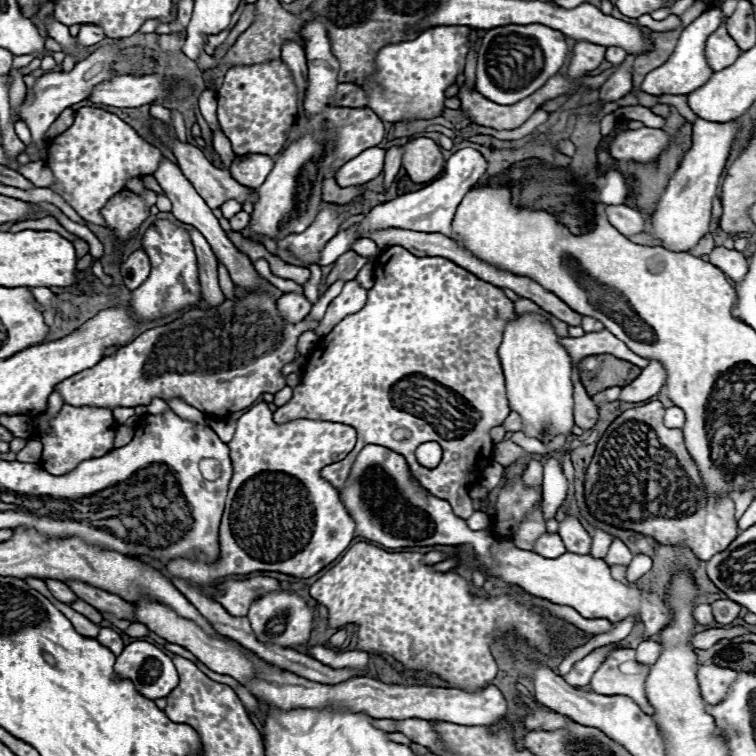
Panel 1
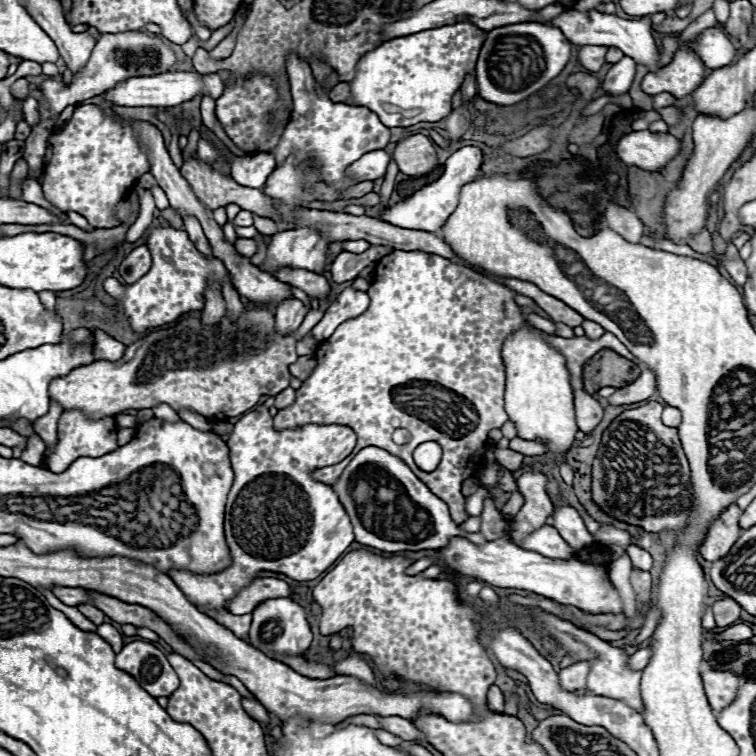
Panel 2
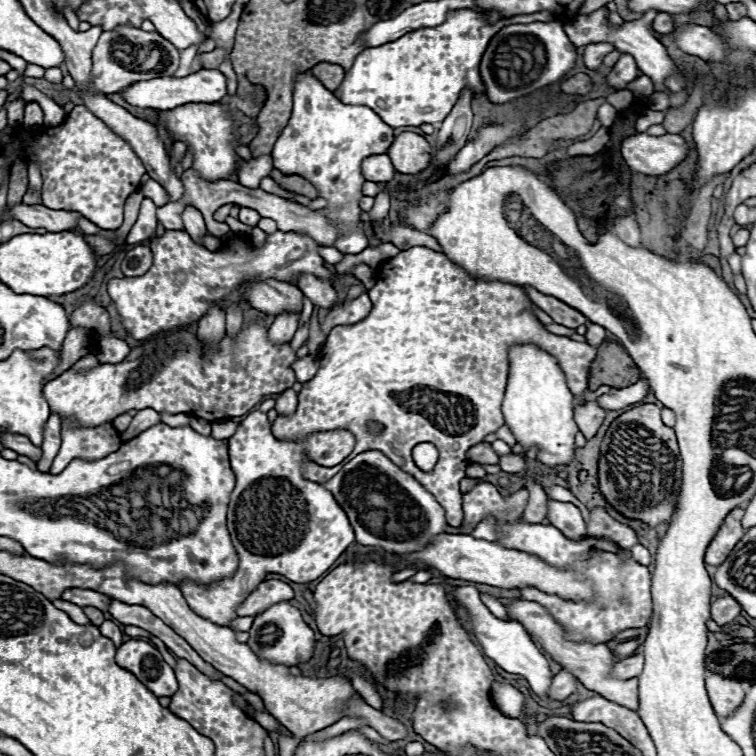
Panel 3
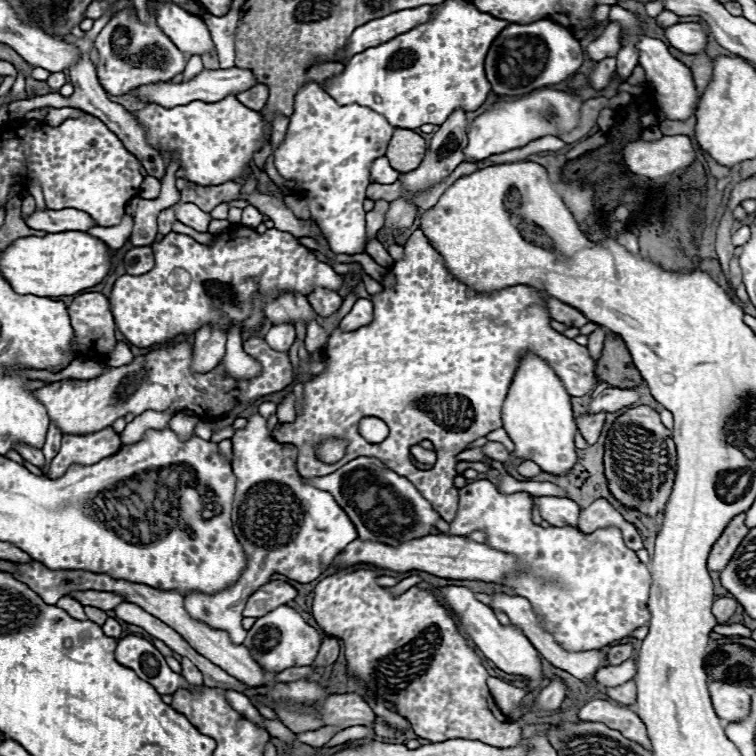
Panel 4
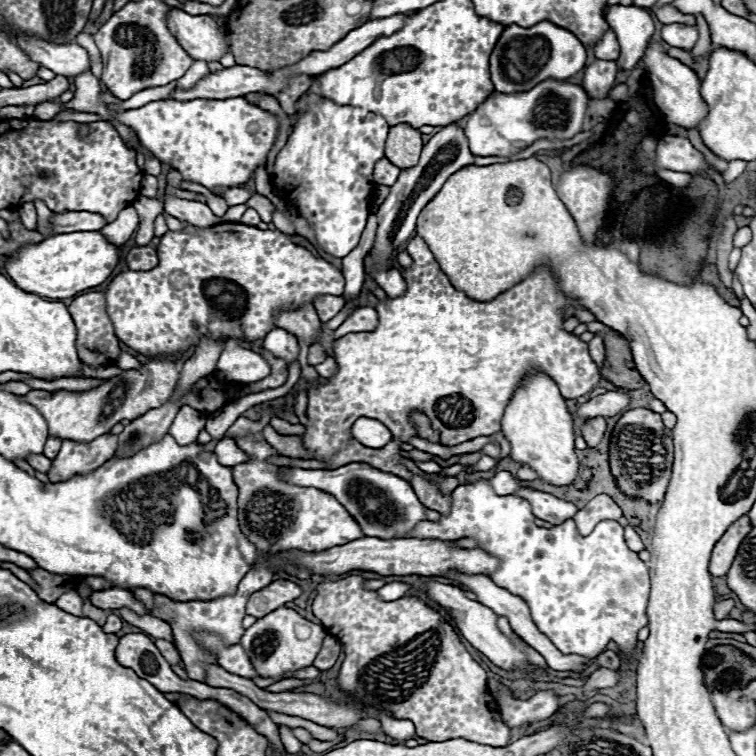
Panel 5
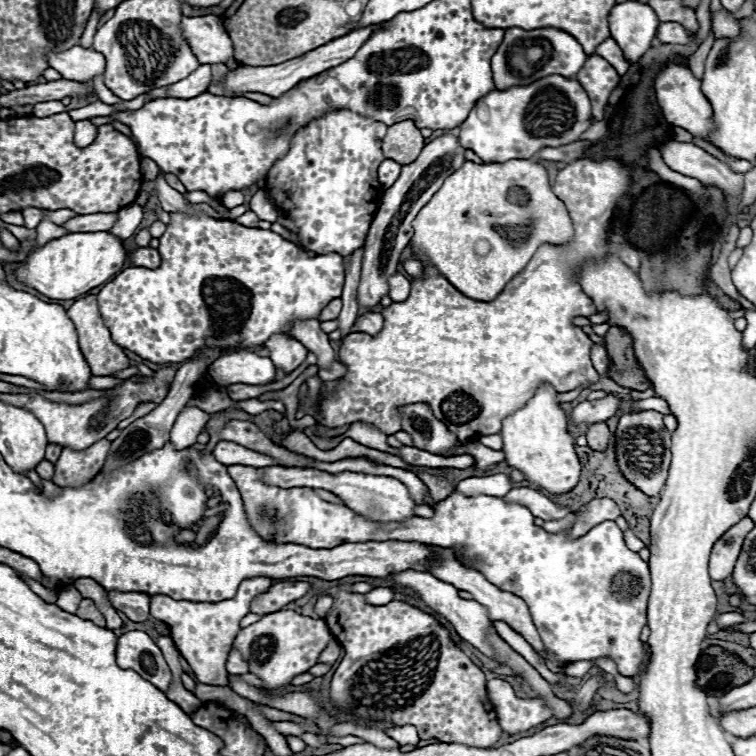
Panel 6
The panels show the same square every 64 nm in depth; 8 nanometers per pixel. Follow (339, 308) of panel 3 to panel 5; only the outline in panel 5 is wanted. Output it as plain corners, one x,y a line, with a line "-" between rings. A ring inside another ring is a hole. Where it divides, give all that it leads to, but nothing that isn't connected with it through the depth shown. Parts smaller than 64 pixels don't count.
358,306
356,312
344,320
344,324
334,330
334,336
346,336
350,332
372,332
378,326
378,312
370,306

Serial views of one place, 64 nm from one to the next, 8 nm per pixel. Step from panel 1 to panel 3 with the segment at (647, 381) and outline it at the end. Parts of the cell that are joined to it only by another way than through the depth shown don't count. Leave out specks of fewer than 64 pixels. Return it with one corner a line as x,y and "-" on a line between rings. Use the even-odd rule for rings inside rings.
640,378
636,384
632,384
628,388
612,388
608,394
602,394
596,402
604,410
620,410
624,406
640,402
648,394
648,390
650,388
648,388
646,378

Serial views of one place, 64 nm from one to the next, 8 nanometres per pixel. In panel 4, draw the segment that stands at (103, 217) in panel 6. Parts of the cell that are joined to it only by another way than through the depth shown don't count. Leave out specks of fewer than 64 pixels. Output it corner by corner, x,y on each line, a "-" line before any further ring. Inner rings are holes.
64,208
60,212
56,210
36,210
26,224
34,230
44,230
44,232
70,232
70,230
80,230
86,232
92,226
98,226
96,220
92,220
86,212
76,212
74,208

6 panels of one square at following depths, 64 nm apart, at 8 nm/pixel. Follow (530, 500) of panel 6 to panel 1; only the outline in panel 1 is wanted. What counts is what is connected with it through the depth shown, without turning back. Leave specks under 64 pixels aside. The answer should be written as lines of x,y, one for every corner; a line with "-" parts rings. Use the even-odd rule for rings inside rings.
566,514
566,518
558,524
558,534
562,536
568,552
574,554
590,554
592,538
586,532
586,528
580,524
580,520
572,514

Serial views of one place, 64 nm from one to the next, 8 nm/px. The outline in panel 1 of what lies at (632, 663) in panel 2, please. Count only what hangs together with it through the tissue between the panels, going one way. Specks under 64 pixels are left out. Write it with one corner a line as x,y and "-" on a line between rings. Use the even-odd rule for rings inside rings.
644,640
638,648
636,648
636,662
638,664
654,664
656,658
660,656
662,646
658,642
652,640

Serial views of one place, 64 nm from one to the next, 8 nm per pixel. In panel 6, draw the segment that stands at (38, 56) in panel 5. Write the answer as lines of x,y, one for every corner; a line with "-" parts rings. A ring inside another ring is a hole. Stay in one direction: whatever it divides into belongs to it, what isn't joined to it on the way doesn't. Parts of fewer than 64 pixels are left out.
74,46
58,54
48,54
48,64
50,68
58,70
66,80
76,82
94,80
94,76
100,76
106,70
104,54
82,46

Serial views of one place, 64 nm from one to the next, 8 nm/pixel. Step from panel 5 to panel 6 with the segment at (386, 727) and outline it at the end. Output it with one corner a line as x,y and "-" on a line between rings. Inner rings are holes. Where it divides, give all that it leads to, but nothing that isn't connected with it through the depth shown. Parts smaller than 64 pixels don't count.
392,726
386,730
388,736
392,736
400,746
406,746
406,744
414,744
416,746
416,740
420,740
416,734
414,734
414,728
412,726

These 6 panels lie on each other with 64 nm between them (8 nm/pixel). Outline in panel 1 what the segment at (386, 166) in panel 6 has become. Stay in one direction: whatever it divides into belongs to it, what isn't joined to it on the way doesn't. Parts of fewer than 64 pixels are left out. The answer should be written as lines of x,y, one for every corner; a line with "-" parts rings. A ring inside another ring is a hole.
368,148
360,156
348,160
336,172
336,182
340,186
366,184
366,182
374,180
378,174
382,174
384,158
386,158
386,150
384,148

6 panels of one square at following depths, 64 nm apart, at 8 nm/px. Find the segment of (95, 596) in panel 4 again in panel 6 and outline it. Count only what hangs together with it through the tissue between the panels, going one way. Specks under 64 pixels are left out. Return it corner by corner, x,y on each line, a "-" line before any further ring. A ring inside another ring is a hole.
108,592
108,600
134,622
144,622
150,616
150,596
144,592

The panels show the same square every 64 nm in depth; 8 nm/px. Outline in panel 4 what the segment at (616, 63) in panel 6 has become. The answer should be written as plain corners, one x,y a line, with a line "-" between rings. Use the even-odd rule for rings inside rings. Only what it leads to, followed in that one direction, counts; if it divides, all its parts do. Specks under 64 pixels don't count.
609,22
604,28
602,34
586,46
586,54
598,62
608,56
616,56
620,50
620,26
616,22

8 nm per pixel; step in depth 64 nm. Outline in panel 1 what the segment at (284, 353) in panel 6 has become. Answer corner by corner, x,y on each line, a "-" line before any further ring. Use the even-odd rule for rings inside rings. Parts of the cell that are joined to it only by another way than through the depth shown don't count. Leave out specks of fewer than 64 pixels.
282,294
278,298
278,312
280,316
284,316
284,322
288,324
296,324
300,320
304,320
304,316
310,312
312,304
300,296
300,294

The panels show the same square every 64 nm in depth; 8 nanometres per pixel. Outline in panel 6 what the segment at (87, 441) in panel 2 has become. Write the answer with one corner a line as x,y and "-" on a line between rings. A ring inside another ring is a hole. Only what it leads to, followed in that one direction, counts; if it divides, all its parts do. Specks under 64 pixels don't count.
100,440
82,452
64,448
56,462
54,484
62,488
78,488
88,484
88,480
92,480
92,476
100,472
108,450
110,450
108,440

